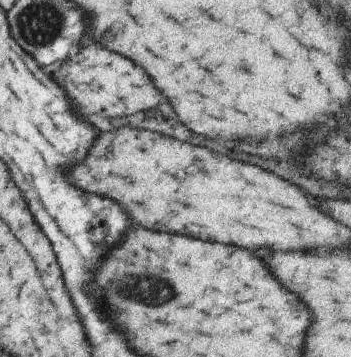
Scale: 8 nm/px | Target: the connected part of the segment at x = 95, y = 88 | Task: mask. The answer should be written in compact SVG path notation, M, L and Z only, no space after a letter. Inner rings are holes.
M86 45L82 47L70 61L70 75L74 81L74 89L78 93L70 93L68 85L68 59L62 61L58 69L58 85L64 89L64 93L70 99L70 107L76 115L88 117L88 115L102 115L106 117L122 117L132 115L144 109L152 109L160 101L160 93L152 87L150 79L136 67L130 59L124 59L116 53L110 53L98 45ZM116 107L116 109L114 109Z

